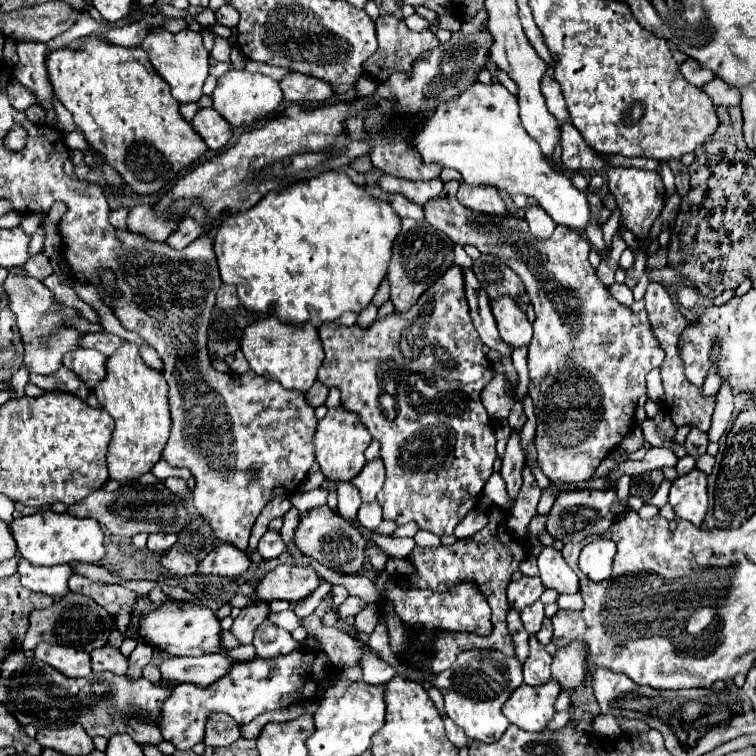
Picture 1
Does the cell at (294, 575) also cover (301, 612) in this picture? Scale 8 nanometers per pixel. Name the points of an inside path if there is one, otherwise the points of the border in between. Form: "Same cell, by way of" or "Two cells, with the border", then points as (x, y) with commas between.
Two cells, with the border (293, 604), (304, 600), (310, 594), (312, 594), (312, 592), (314, 592), (320, 585), (321, 580)

